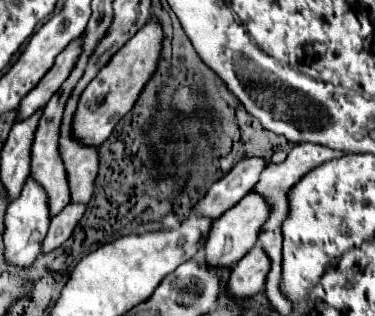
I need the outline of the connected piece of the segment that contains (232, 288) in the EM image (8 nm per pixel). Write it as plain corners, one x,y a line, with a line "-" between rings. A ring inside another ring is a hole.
259,246
251,248
251,252
247,252
247,256
243,256
233,266
231,278
227,282
229,294
237,300
255,296
259,290
263,290
269,270
271,270
271,260
265,254
265,250

